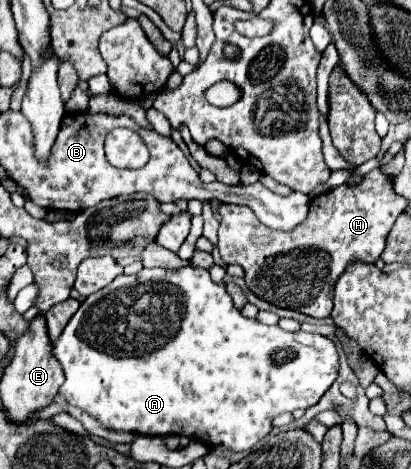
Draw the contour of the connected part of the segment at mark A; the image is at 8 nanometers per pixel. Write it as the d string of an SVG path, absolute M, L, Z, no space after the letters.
M184 266L178 270L172 268L142 268L138 274L120 274L112 284L104 286L100 292L88 296L78 312L72 316L72 320L66 324L60 340L54 342L54 356L60 360L64 368L65 381L59 389L59 394L72 406L82 408L92 418L96 418L104 428L116 430L116 432L132 432L132 434L144 434L144 436L188 436L194 440L204 442L206 446L224 446L234 452L250 450L256 446L274 426L274 416L282 412L294 412L298 408L306 410L314 406L322 394L332 386L332 382L338 376L338 354L332 340L320 336L320 334L308 334L308 332L286 332L280 326L266 326L258 322L256 318L246 318L242 312L234 306L232 296L226 292L224 284L216 284L208 270L198 266Z

